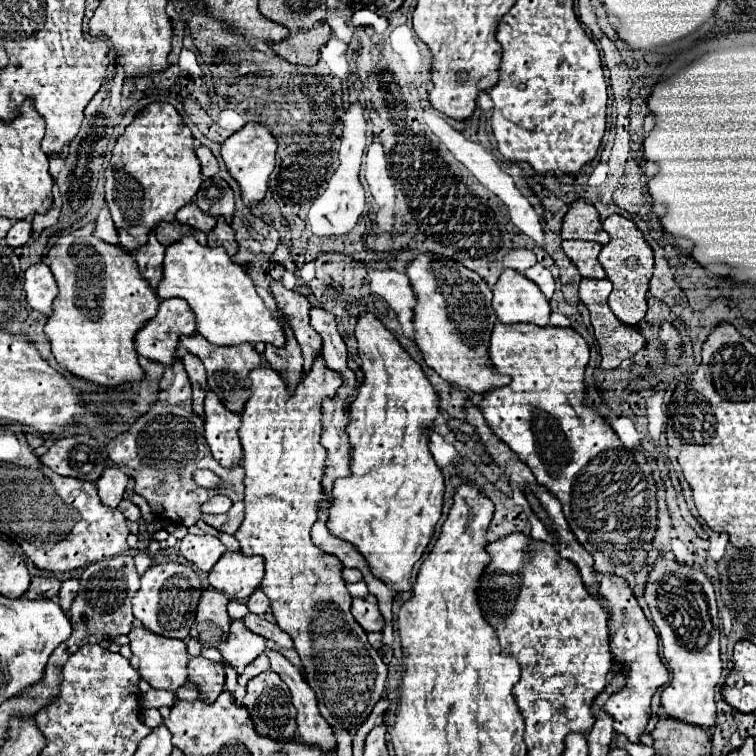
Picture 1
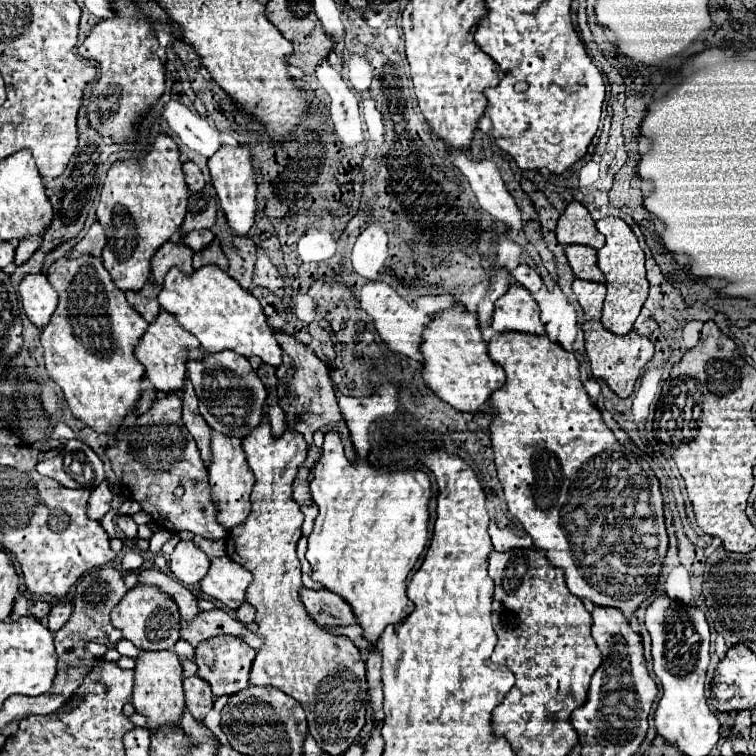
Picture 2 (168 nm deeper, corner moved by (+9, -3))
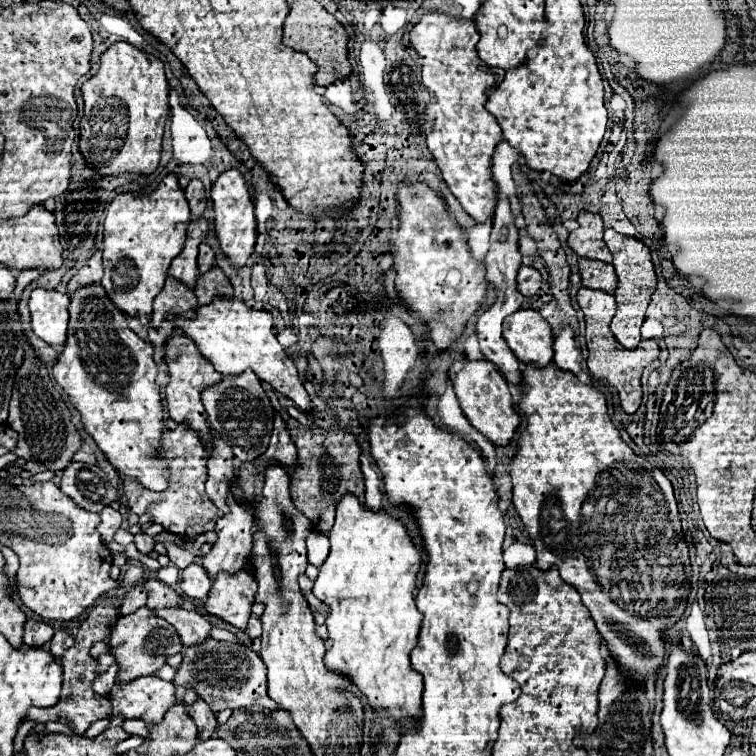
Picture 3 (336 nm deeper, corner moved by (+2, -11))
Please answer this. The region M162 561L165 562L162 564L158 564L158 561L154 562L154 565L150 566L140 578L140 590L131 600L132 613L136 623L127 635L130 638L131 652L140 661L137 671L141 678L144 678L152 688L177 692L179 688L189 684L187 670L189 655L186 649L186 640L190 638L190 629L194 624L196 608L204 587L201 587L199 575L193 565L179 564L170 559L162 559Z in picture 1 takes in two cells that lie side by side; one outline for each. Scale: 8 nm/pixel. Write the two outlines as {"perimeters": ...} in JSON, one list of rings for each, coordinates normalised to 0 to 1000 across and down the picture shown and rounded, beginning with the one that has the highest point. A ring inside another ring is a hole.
{"perimeters":[[[[214,739],[214,746],[204,743],[185,765],[185,780],[173,794],[175,811],[181,824],[209,841],[238,848],[249,847],[251,832],[259,817],[259,804],[270,776],[266,776],[265,765],[255,747],[237,746],[225,739]]],[[[179,824],[175,835],[172,835],[169,844],[172,844],[171,854],[177,868],[183,869],[185,880],[183,881],[183,890],[187,897],[201,909],[209,913],[225,913],[225,915],[234,915],[241,907],[249,907],[249,886],[247,880],[250,866],[246,858],[246,848],[224,845],[209,841],[201,836],[194,835],[193,831],[187,829],[184,824]]]]}

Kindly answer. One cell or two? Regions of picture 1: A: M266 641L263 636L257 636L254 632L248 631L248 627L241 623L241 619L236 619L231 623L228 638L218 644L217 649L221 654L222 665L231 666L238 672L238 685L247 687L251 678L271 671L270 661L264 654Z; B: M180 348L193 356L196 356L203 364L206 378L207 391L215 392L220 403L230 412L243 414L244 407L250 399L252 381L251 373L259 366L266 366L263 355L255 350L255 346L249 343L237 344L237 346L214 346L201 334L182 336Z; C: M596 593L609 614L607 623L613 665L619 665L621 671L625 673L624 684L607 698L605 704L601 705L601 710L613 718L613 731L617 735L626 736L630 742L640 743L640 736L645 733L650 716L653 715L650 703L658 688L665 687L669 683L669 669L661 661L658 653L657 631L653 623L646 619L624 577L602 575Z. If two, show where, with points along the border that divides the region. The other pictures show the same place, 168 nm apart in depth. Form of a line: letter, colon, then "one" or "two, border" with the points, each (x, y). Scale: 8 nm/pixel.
A: two, border (263, 654), (259, 654), (239, 675)
B: one
C: one

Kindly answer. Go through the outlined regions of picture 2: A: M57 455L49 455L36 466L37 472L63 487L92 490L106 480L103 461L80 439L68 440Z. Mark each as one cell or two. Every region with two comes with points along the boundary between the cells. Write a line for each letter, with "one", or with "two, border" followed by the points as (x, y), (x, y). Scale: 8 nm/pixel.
A: one

